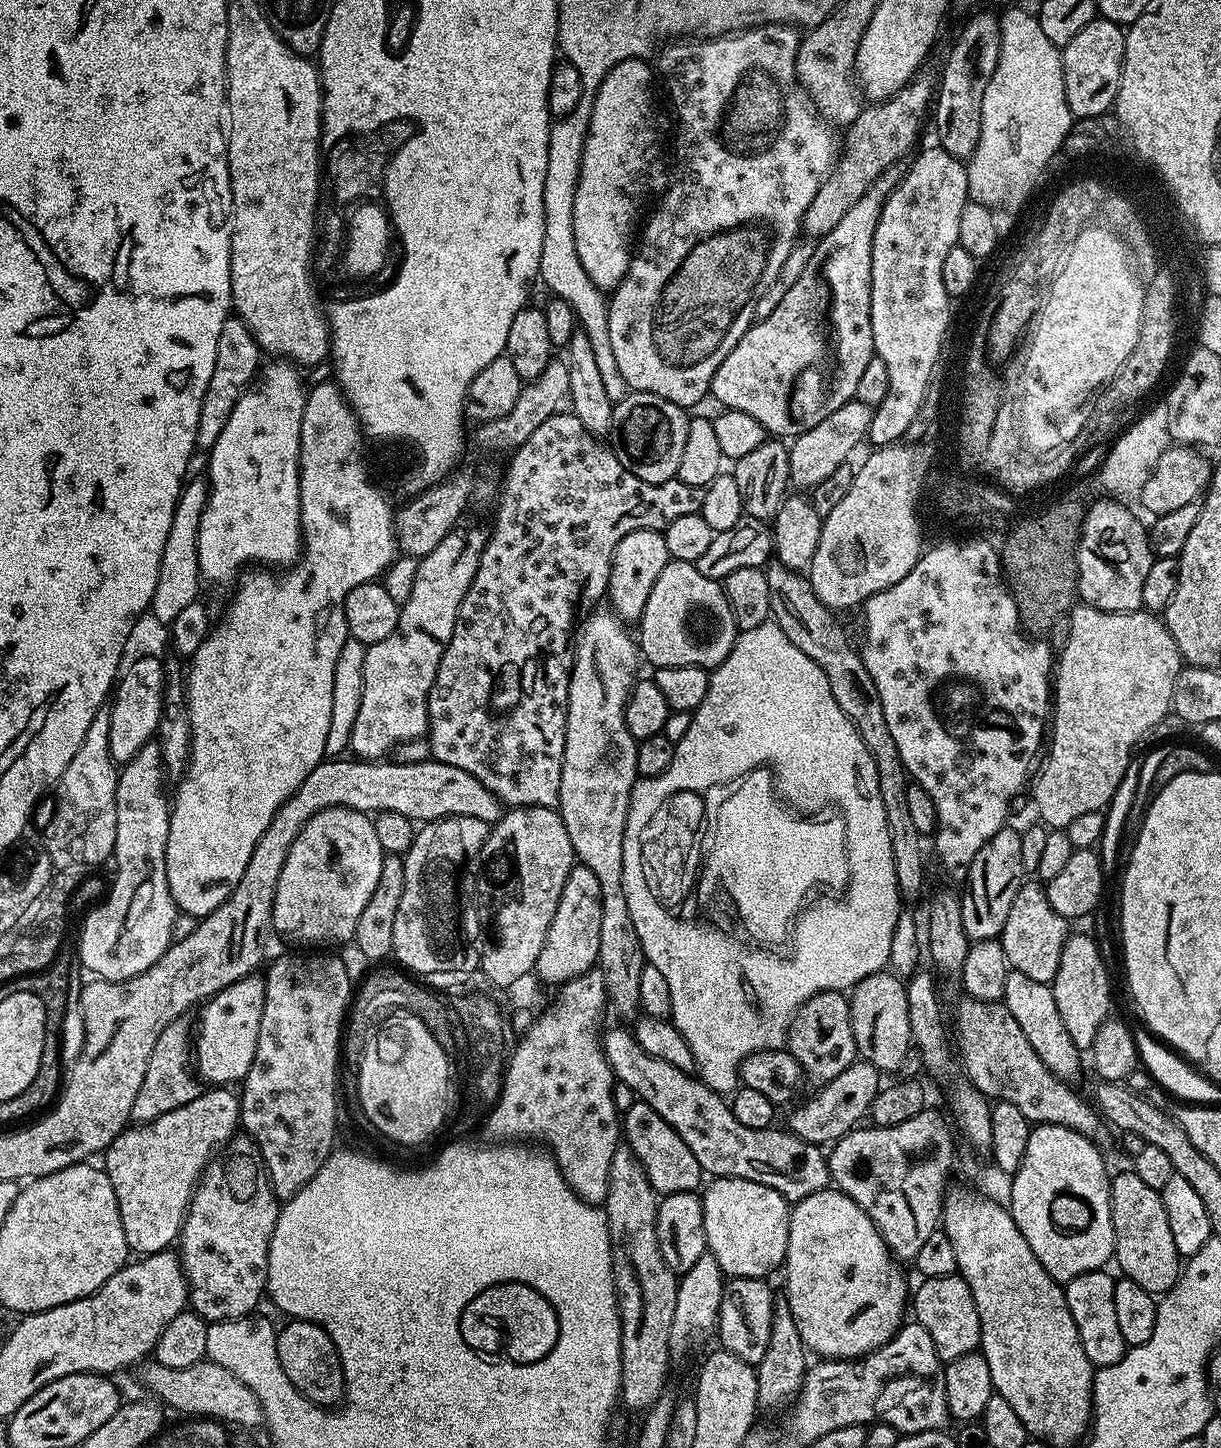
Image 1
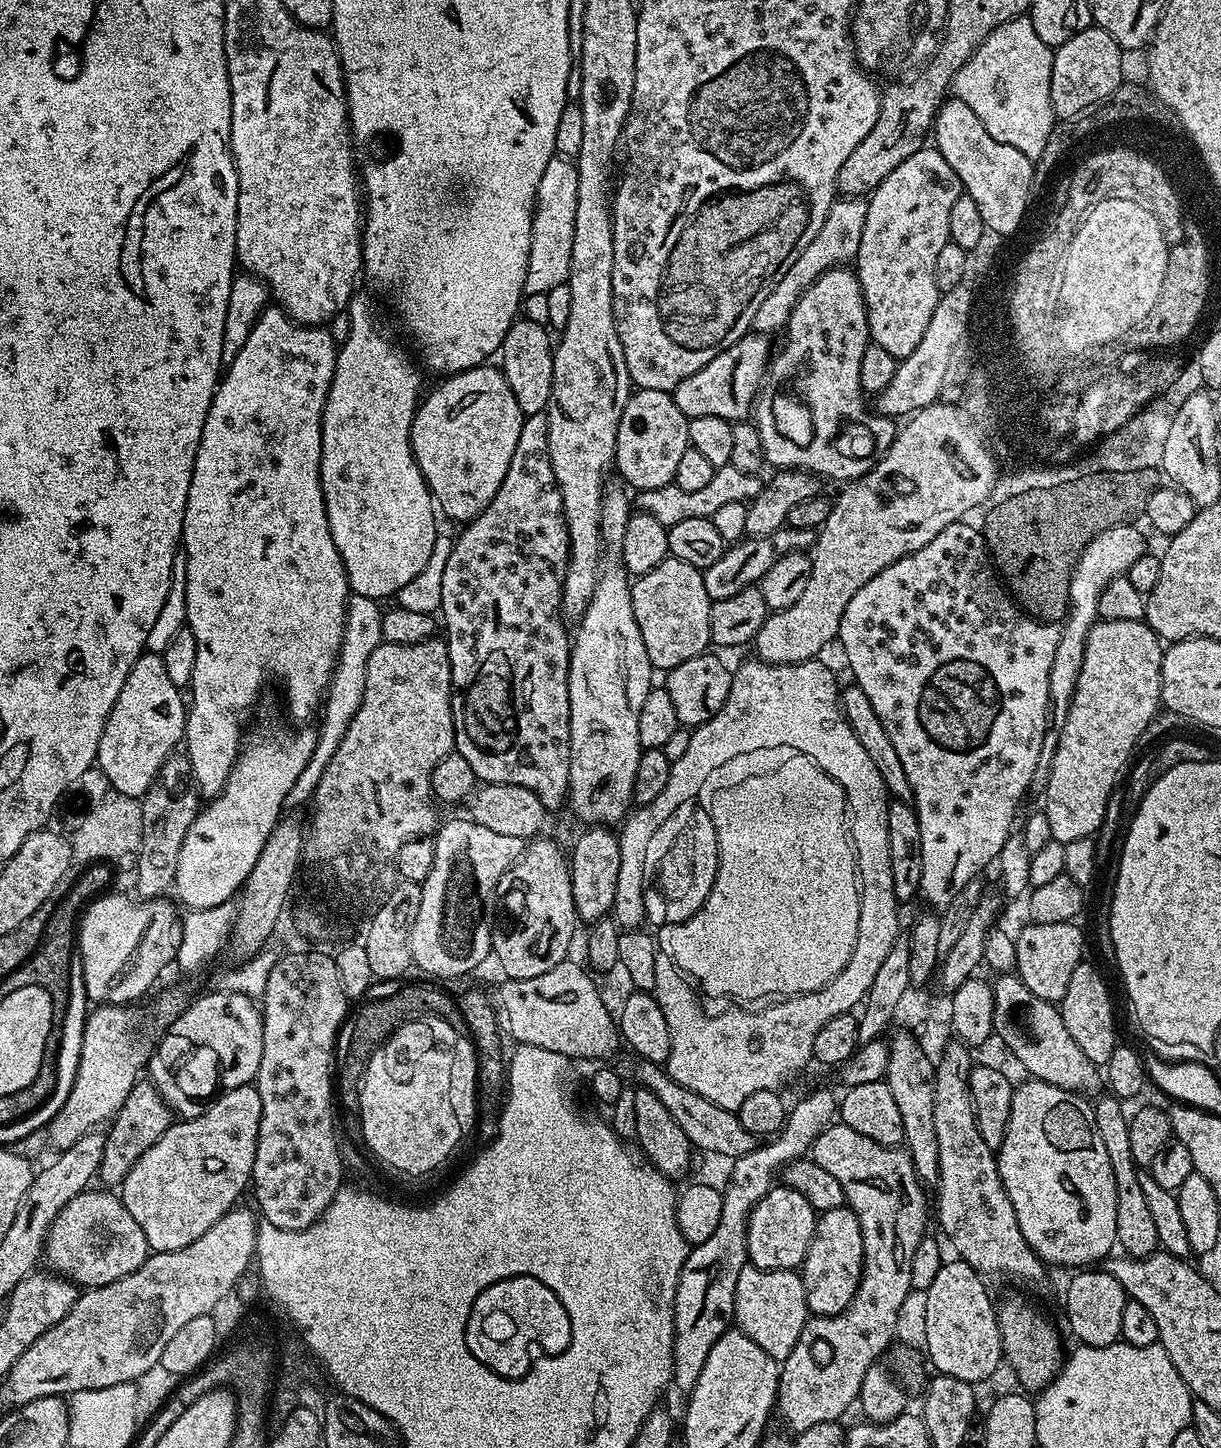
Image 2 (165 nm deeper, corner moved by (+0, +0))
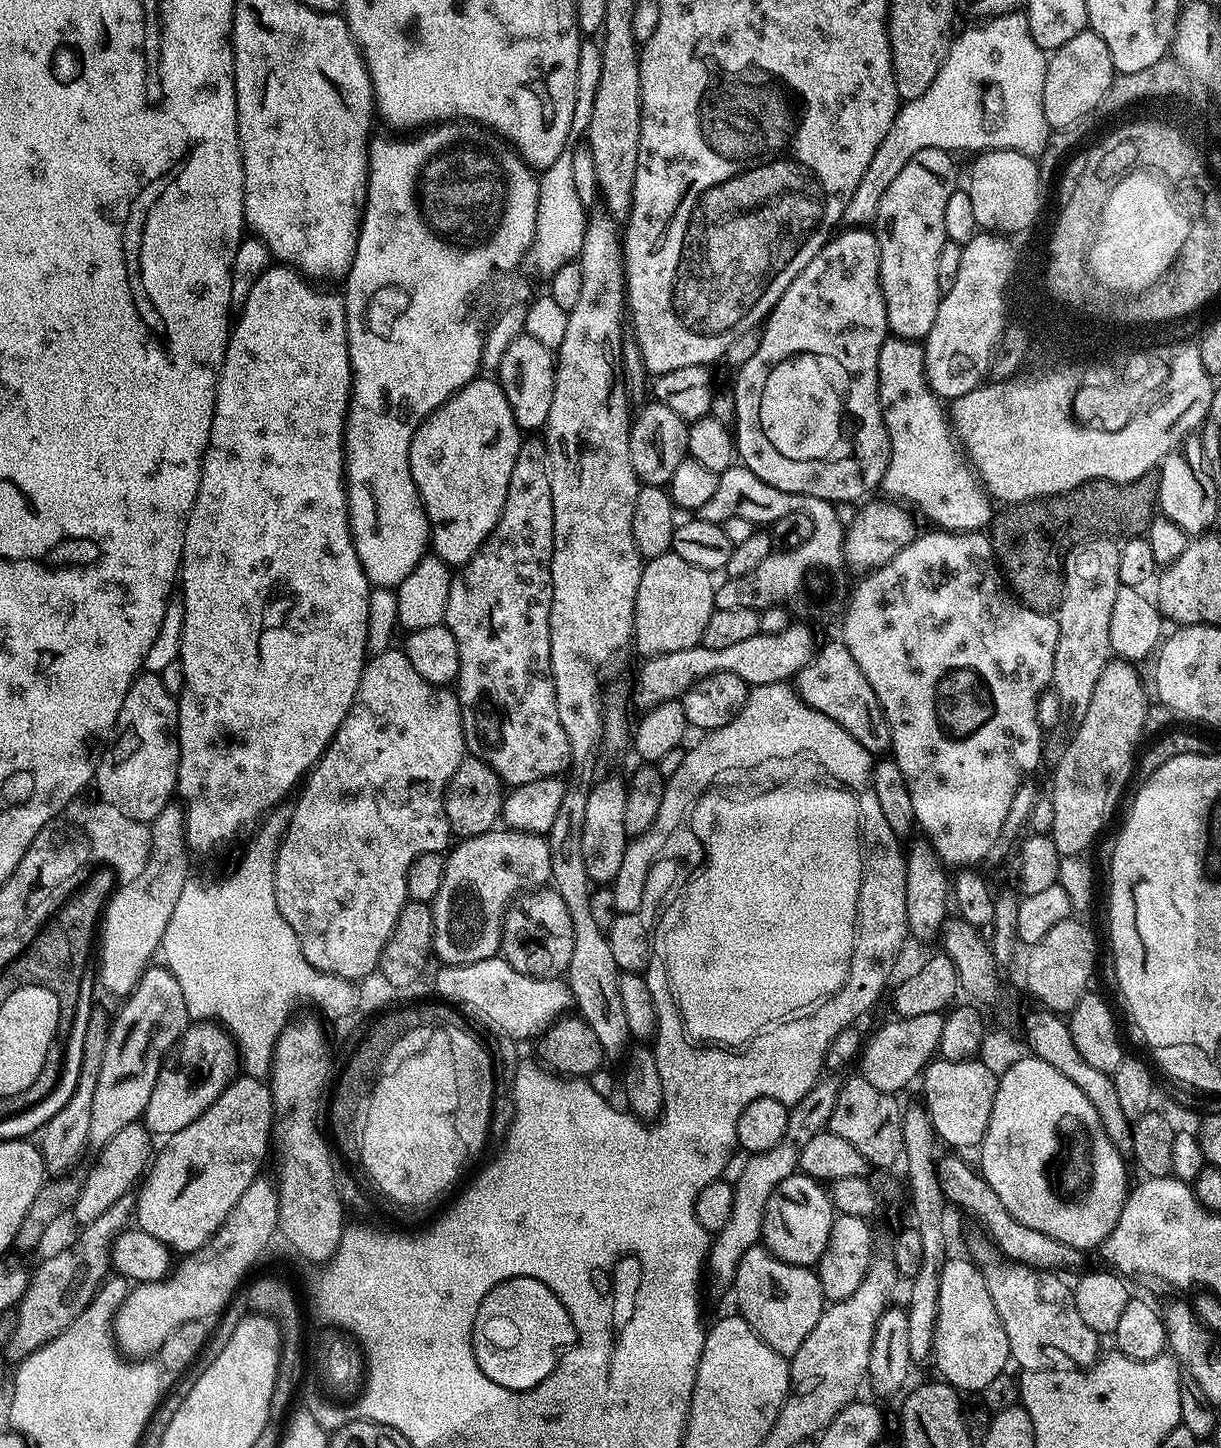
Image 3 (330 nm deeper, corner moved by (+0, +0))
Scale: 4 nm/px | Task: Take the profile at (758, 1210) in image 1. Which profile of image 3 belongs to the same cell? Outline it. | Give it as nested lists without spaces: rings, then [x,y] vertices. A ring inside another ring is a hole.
[[[803,1174],[791,1176],[777,1186],[774,1194],[770,1194],[770,1202],[766,1202],[763,1247],[787,1264],[819,1265],[833,1219],[832,1197],[825,1185]]]

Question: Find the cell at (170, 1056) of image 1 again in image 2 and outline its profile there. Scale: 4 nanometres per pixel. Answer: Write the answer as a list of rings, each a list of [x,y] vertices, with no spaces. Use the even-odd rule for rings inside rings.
[[[138,1082],[134,1090],[122,1102],[122,1110],[110,1121],[106,1128],[102,1162],[98,1173],[99,1183],[104,1186],[119,1186],[123,1184],[126,1174],[130,1174],[130,1166],[166,1134],[166,1130],[174,1122],[174,1113],[167,1102],[158,1094],[158,1090],[149,1082]]]

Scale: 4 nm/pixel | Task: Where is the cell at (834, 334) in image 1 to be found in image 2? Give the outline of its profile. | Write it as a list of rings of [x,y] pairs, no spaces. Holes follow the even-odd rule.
[[[764,334],[743,336],[734,346],[722,350],[718,358],[706,362],[702,370],[684,378],[672,393],[673,400],[684,416],[702,418],[714,414],[714,418],[730,421],[747,421],[758,399],[760,385],[764,383],[764,373],[768,371],[769,337]]]

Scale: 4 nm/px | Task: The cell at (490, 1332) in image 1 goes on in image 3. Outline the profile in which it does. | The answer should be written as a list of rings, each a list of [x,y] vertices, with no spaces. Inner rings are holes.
[[[519,1276],[510,1278],[490,1294],[478,1306],[478,1314],[474,1318],[472,1327],[472,1345],[474,1346],[474,1358],[486,1374],[498,1386],[506,1386],[515,1392],[525,1392],[531,1388],[537,1388],[550,1373],[556,1368],[556,1363],[560,1361],[561,1355],[568,1351],[576,1343],[576,1327],[562,1302],[548,1289],[545,1284],[538,1282],[534,1278]]]

